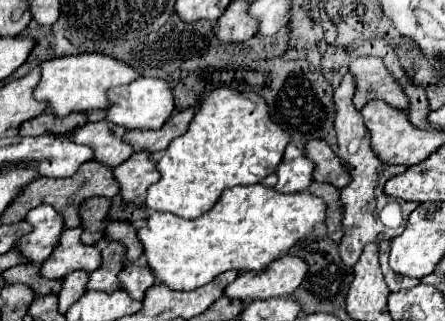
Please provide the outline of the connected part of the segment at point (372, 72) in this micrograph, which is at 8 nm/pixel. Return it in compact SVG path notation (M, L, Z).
M361 56L351 62L349 70L357 82L357 94L353 98L357 108L363 108L371 100L385 100L387 104L407 110L409 98L403 92L401 84L393 78L393 74L385 68L381 58Z

